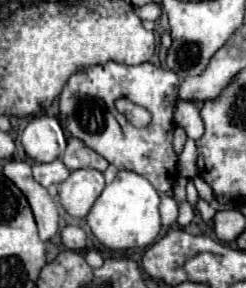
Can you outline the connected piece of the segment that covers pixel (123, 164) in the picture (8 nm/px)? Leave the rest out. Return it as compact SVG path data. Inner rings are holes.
M108 62L102 66L92 66L88 70L80 70L76 72L64 86L62 94L60 94L60 124L66 126L66 118L68 118L68 132L76 138L80 138L86 146L90 146L94 152L98 152L100 156L104 156L110 164L114 164L118 170L132 170L144 178L148 178L152 182L152 186L160 192L166 194L174 188L176 180L178 180L178 154L172 148L172 136L174 136L174 106L178 100L178 90L180 86L180 78L172 72L172 70L164 70L158 68L150 62L138 64L138 66L126 66L126 64L118 64L118 62ZM116 98L128 98L138 106L144 106L146 110L150 110L152 114L152 122L146 128L134 128L126 116L122 116L116 108L114 108L114 100Z

